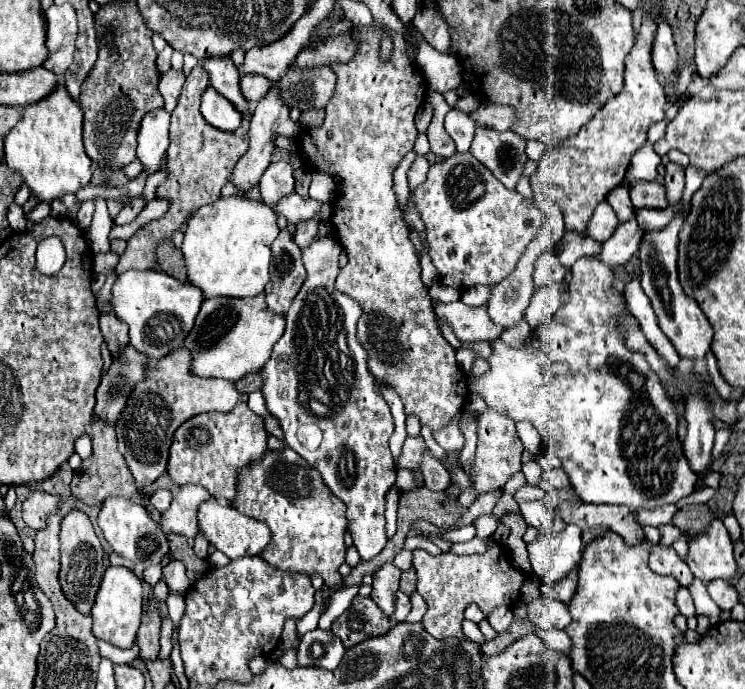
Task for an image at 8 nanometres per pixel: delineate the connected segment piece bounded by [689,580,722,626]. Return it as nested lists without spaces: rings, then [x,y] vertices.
[[[694,580],[689,587],[689,591],[696,608],[696,616],[706,614],[711,626],[716,626],[720,622],[720,612],[722,610],[716,606],[715,602],[712,602],[712,598],[707,591],[707,583],[702,582],[702,580]]]

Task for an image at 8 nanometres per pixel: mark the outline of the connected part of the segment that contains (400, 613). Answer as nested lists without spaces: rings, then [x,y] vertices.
[[[404,592],[396,594],[396,612],[394,612],[394,620],[396,622],[404,622],[406,616],[410,612],[410,596],[406,596]]]

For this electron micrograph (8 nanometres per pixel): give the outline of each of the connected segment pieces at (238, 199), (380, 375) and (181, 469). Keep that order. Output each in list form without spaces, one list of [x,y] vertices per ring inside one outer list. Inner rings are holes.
[[[220,196],[214,204],[202,206],[198,212],[194,212],[188,220],[186,232],[184,232],[184,244],[182,252],[186,258],[188,268],[188,280],[190,284],[198,286],[206,298],[216,296],[256,296],[264,292],[266,284],[270,282],[270,260],[272,260],[272,242],[278,238],[278,214],[266,206],[264,202],[252,200],[248,196]]]
[[[374,22],[374,28],[354,28],[354,32],[356,32],[356,36],[360,38],[360,44],[362,44],[362,46],[358,48],[358,54],[354,56],[354,60],[350,60],[348,64],[332,64],[332,70],[336,72],[338,82],[336,82],[336,92],[334,92],[332,100],[330,100],[328,106],[326,106],[326,120],[324,120],[324,124],[322,124],[318,130],[306,130],[306,132],[302,132],[302,134],[296,138],[296,142],[298,142],[298,146],[300,146],[300,150],[308,156],[312,168],[324,170],[324,172],[328,172],[330,176],[338,176],[338,178],[344,180],[344,196],[338,198],[336,204],[334,204],[332,224],[334,224],[334,230],[336,230],[336,240],[342,242],[342,246],[344,246],[344,250],[346,250],[348,264],[340,270],[340,274],[338,274],[338,278],[336,278],[336,288],[338,288],[342,294],[346,294],[346,296],[350,296],[352,300],[356,300],[356,302],[360,304],[360,308],[362,308],[362,316],[360,316],[360,320],[358,320],[358,340],[360,340],[360,344],[362,344],[362,346],[366,348],[366,352],[368,352],[368,368],[370,368],[370,374],[376,378],[376,382],[378,382],[380,386],[388,386],[388,388],[392,388],[392,390],[400,396],[400,400],[402,400],[402,404],[404,404],[404,412],[406,412],[408,416],[420,418],[422,424],[426,424],[432,432],[436,432],[438,428],[442,428],[442,424],[450,424],[450,420],[454,420],[454,416],[458,416],[458,414],[462,412],[462,406],[466,404],[466,398],[470,396],[468,378],[466,378],[466,374],[460,370],[460,366],[456,364],[456,350],[444,340],[444,336],[442,336],[442,332],[440,332],[440,326],[438,326],[438,322],[434,320],[432,298],[430,298],[428,288],[424,286],[422,276],[420,276],[420,258],[418,258],[418,252],[416,252],[416,248],[414,248],[414,242],[410,240],[410,228],[408,228],[408,224],[404,222],[404,216],[402,216],[404,212],[400,210],[398,200],[396,200],[396,192],[394,192],[394,170],[398,168],[398,164],[402,162],[402,158],[406,156],[406,152],[414,148],[414,142],[416,142],[416,136],[418,136],[418,130],[416,130],[416,124],[414,124],[414,116],[416,116],[418,108],[424,104],[428,86],[426,86],[426,80],[424,80],[422,72],[418,72],[418,68],[414,70],[414,66],[412,66],[410,60],[406,58],[406,54],[404,54],[404,52],[406,52],[406,44],[404,44],[402,34],[388,30],[386,26],[382,26],[382,24],[378,24],[378,22]],[[384,32],[392,34],[392,38],[394,38],[394,52],[392,52],[390,62],[382,62],[380,56],[378,56],[380,38],[382,38]]]
[[[244,400],[228,414],[198,414],[176,430],[170,446],[168,474],[180,486],[200,484],[210,490],[216,500],[234,500],[238,492],[238,468],[246,468],[246,464],[262,460],[268,450],[266,442],[268,432],[262,416],[254,414]]]

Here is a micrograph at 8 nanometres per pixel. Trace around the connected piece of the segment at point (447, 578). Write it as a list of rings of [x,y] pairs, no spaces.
[[[494,538],[488,542],[488,550],[484,554],[432,556],[422,548],[416,548],[412,554],[414,554],[412,566],[418,576],[416,590],[428,602],[428,612],[424,614],[422,624],[426,632],[430,632],[434,638],[448,638],[448,636],[464,638],[460,622],[468,602],[478,604],[488,618],[492,610],[496,610],[498,606],[514,606],[520,600],[520,588],[526,582],[526,574],[510,564],[504,546],[498,544]]]

